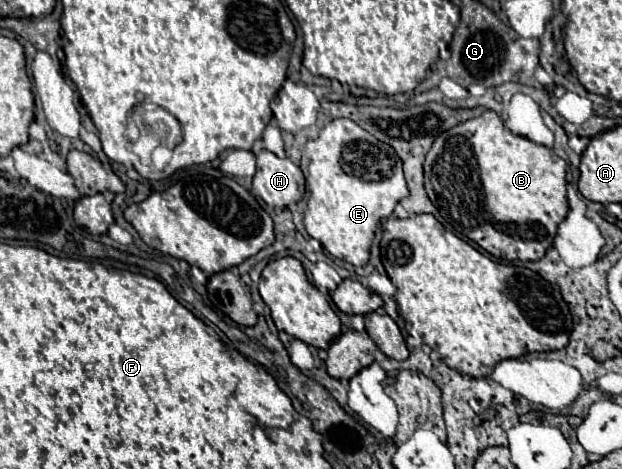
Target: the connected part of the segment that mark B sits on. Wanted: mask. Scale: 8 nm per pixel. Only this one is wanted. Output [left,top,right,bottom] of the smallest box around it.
[424,111,568,261]

